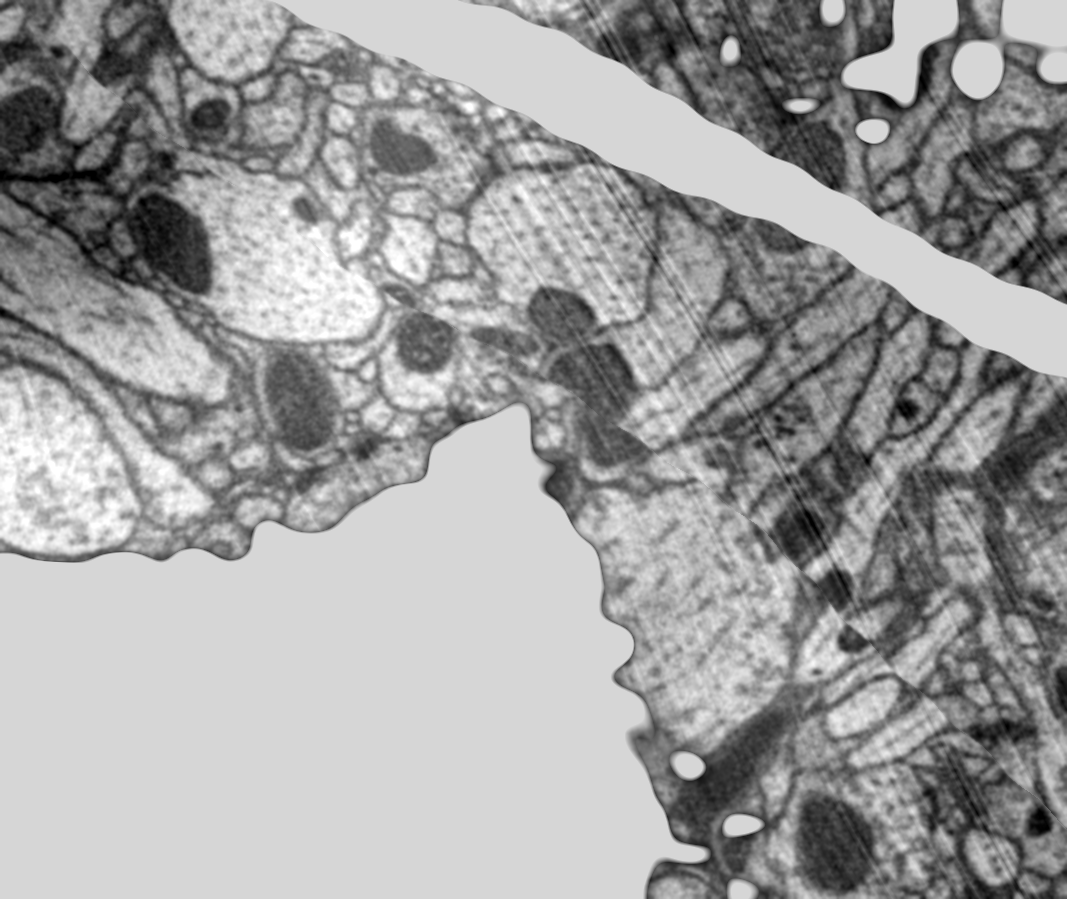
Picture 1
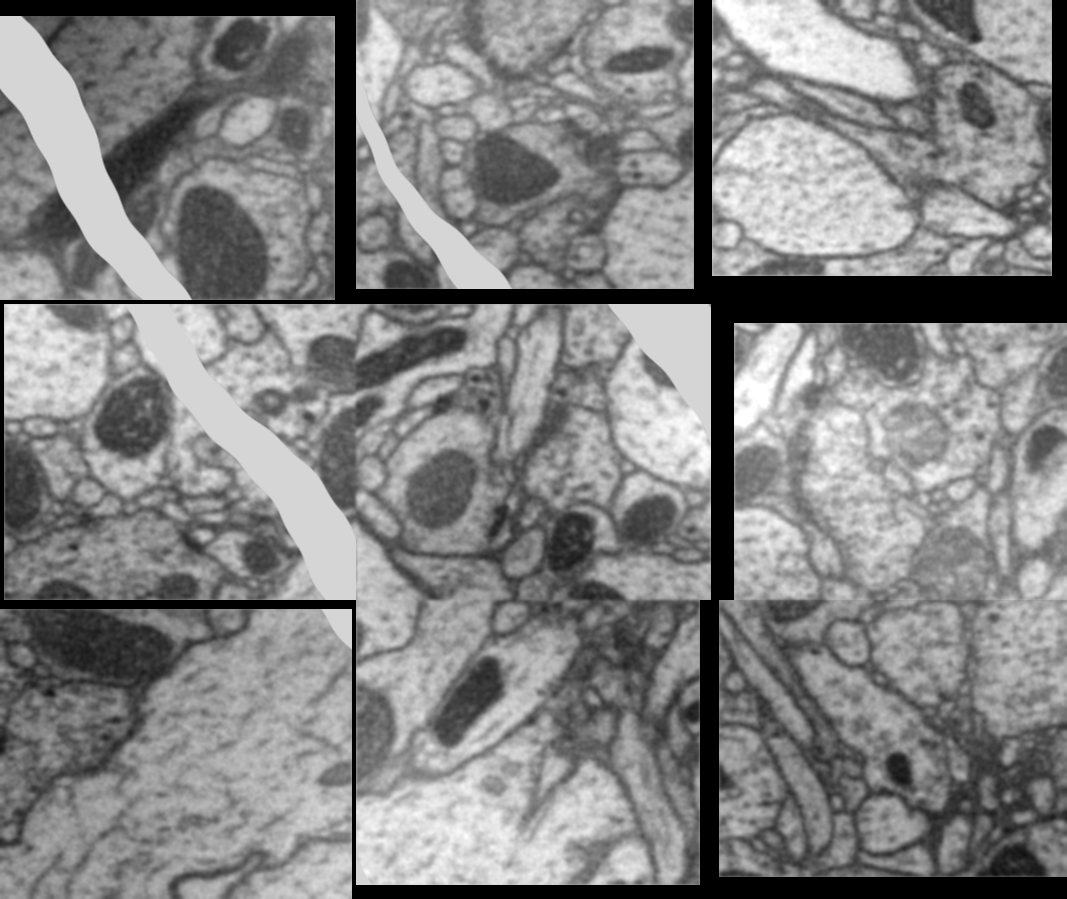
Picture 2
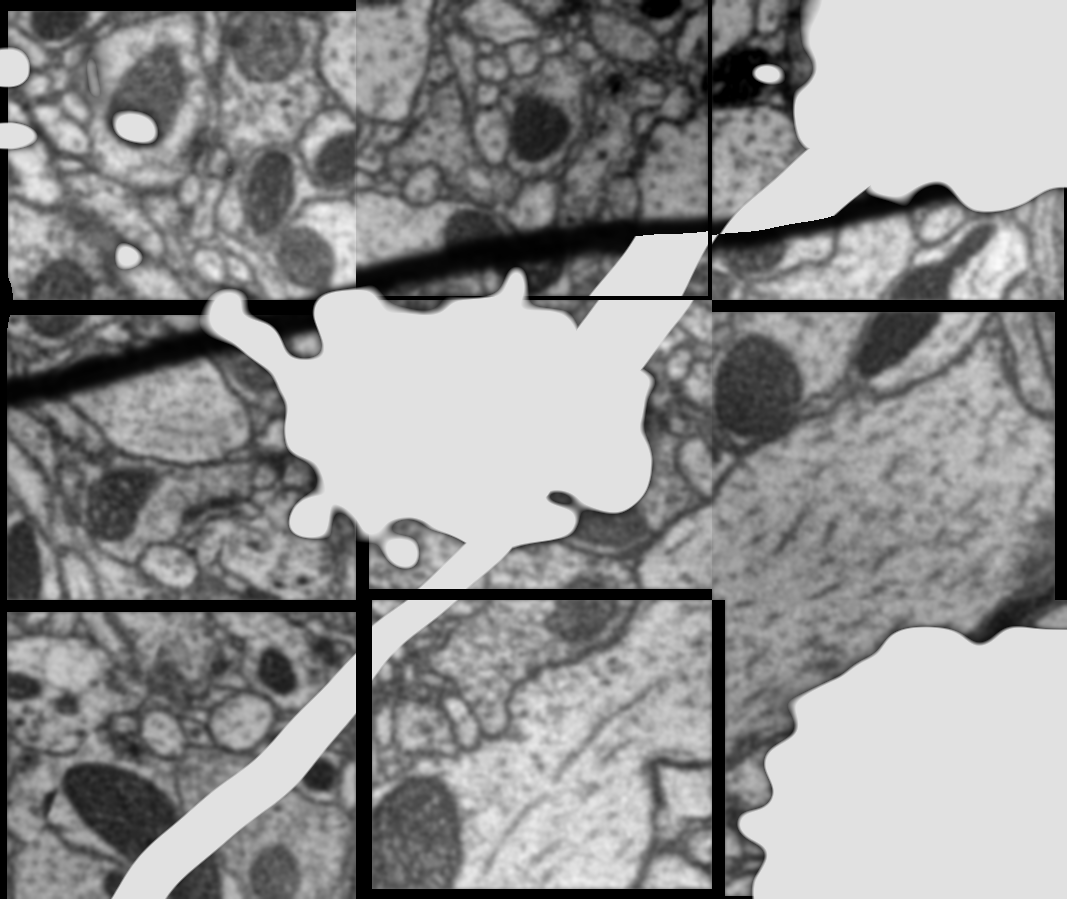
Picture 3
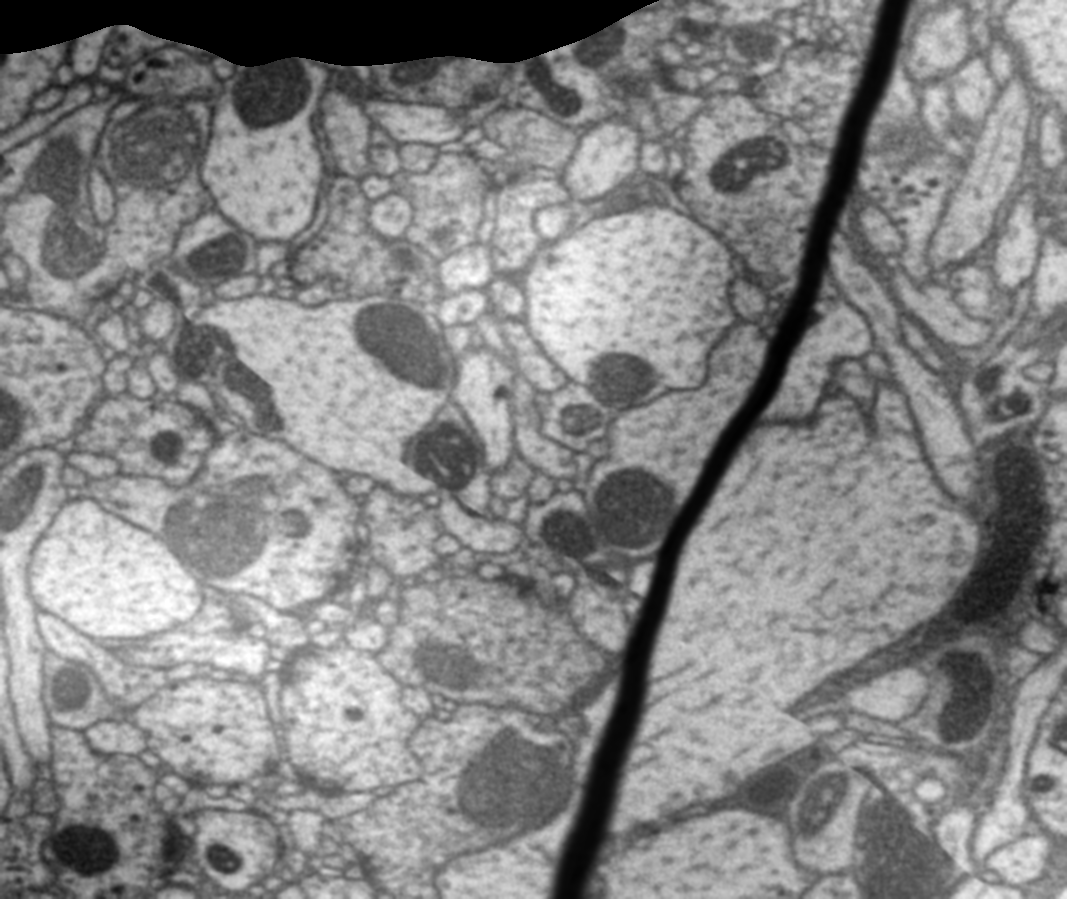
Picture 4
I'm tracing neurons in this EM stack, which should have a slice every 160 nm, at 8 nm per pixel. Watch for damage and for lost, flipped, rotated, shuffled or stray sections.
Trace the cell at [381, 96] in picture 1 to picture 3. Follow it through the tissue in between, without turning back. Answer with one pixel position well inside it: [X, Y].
[523, 58]

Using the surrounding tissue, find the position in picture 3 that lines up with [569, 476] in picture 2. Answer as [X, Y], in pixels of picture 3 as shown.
[276, 99]

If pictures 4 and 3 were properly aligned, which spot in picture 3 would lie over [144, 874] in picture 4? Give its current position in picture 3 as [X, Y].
[200, 690]

